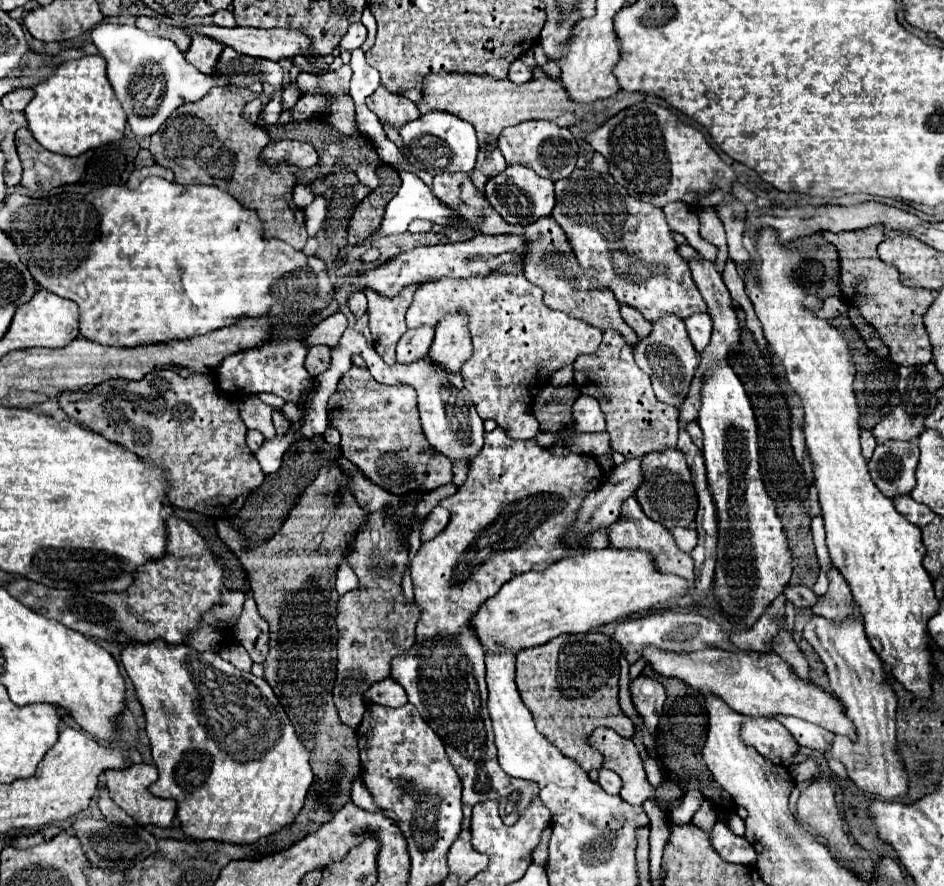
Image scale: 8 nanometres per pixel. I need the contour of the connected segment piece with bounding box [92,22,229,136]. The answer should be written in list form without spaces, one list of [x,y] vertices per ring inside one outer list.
[[[102,22],[92,30],[92,42],[108,62],[108,80],[122,102],[134,136],[156,134],[178,106],[200,100],[214,86],[229,85],[228,80],[202,74],[194,68],[174,42],[146,34],[136,26]]]

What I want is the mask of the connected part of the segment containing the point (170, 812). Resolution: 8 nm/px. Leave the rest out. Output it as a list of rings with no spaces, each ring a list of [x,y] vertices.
[[[132,764],[124,770],[106,770],[106,788],[110,792],[110,798],[138,824],[154,824],[154,826],[170,826],[176,816],[176,802],[174,800],[162,800],[150,794],[150,786],[158,780],[158,768],[152,764]]]

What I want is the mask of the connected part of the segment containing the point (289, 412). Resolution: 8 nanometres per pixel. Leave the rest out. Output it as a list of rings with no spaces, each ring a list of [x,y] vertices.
[[[286,402],[280,412],[282,412],[288,420],[292,420],[292,422],[298,422],[298,420],[302,418],[302,414],[304,414],[302,406],[298,406],[298,404],[294,404],[294,402]]]

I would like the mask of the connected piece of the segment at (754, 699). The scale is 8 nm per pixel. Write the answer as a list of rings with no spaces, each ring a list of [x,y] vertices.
[[[646,646],[640,654],[648,660],[654,672],[662,674],[664,678],[678,678],[686,682],[690,688],[698,692],[710,692],[722,698],[732,710],[746,714],[746,716],[766,716],[772,718],[776,714],[796,716],[818,724],[834,734],[852,736],[854,740],[854,724],[846,720],[846,714],[838,700],[824,692],[822,688],[814,686],[812,682],[800,680],[788,662],[784,662],[778,654],[758,656],[742,656],[734,652],[722,652],[716,648],[698,650],[698,652],[668,652],[656,646]]]

